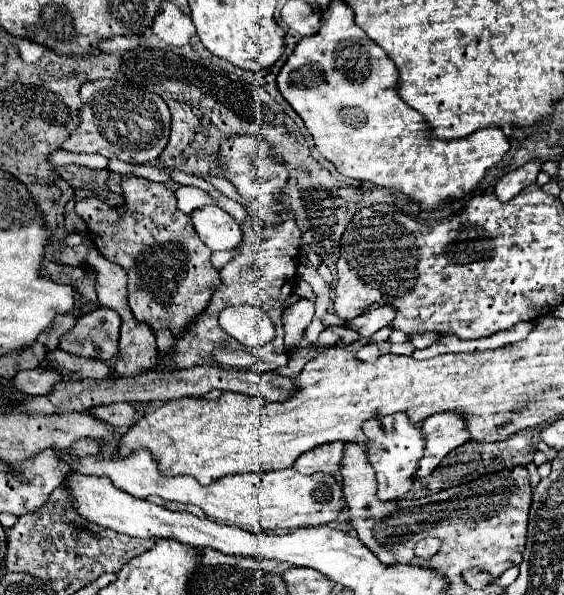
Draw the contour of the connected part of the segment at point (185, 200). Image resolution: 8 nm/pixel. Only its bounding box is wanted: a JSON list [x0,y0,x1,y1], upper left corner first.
[174,186,214,214]

